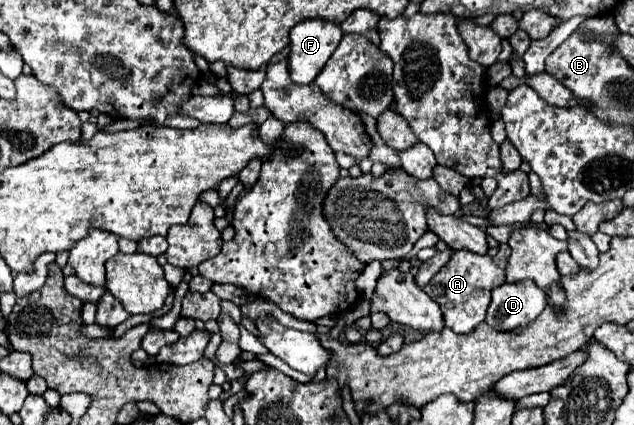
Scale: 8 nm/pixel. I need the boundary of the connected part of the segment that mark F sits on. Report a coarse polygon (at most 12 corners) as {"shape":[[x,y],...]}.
{"shape":[[338,24],[290,30],[288,70],[310,84],[342,40]]}

